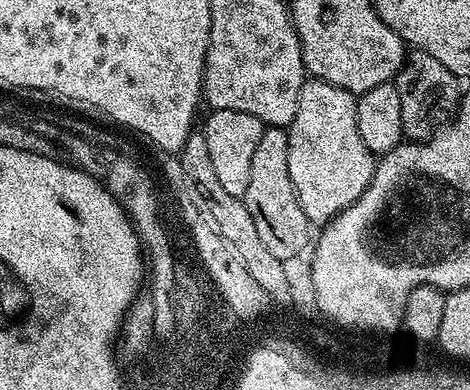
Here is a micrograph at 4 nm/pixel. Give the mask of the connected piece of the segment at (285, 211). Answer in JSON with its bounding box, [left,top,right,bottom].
[242,127,314,262]

